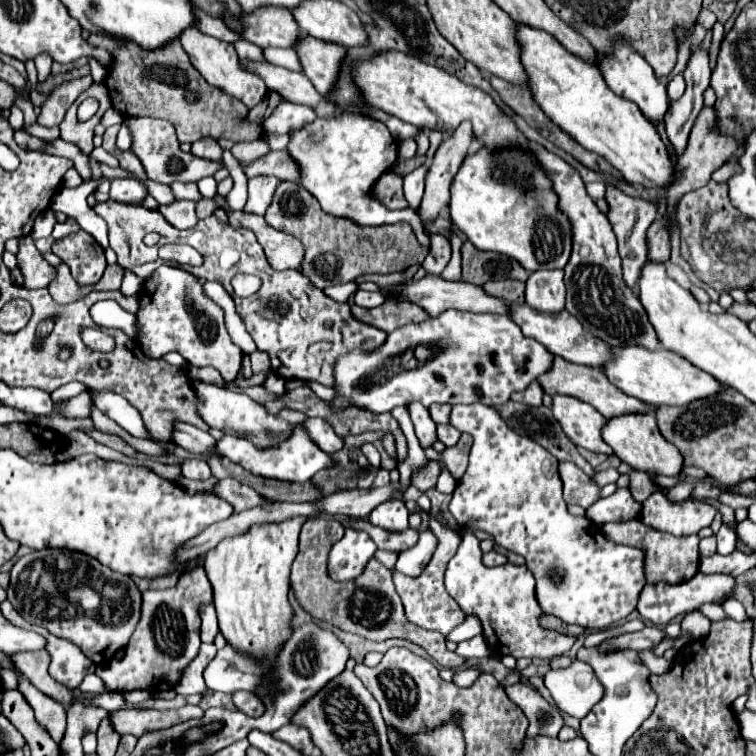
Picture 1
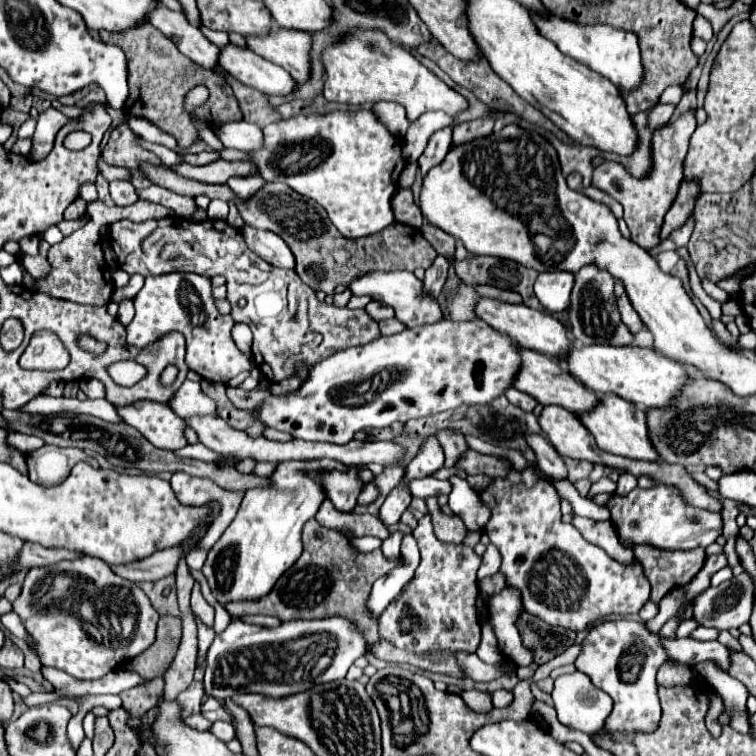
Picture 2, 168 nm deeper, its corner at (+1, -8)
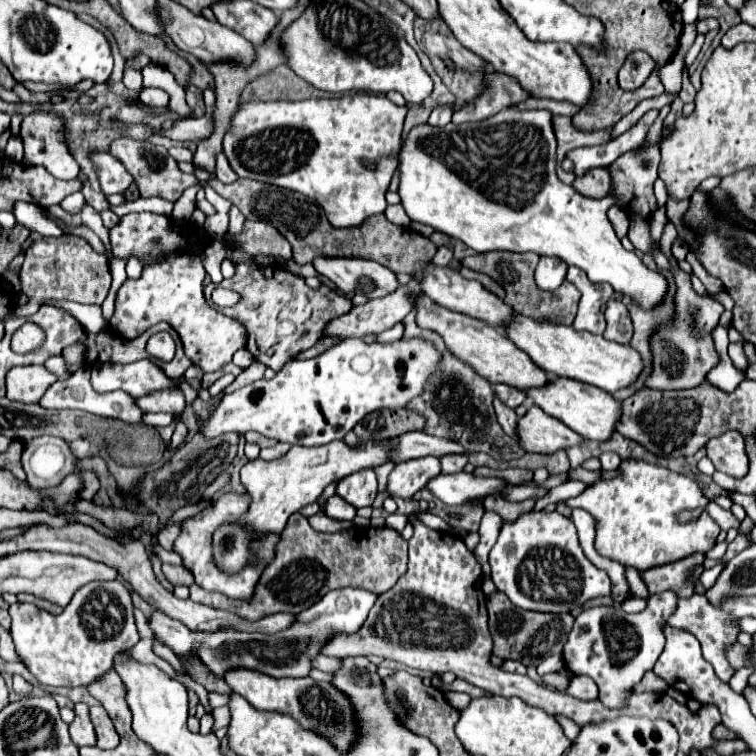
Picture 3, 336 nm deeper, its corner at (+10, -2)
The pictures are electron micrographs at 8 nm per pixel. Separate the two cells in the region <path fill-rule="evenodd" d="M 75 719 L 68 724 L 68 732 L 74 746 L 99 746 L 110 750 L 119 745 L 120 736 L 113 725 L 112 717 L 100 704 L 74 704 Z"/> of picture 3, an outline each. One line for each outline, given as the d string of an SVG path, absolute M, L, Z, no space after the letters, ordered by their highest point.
M84 702L74 704L75 719L68 724L68 732L74 746L96 746L95 729L89 717L90 705Z
M91 704L89 717L95 729L96 746L103 750L110 750L119 745L120 736L113 725L112 717L109 717L102 705Z

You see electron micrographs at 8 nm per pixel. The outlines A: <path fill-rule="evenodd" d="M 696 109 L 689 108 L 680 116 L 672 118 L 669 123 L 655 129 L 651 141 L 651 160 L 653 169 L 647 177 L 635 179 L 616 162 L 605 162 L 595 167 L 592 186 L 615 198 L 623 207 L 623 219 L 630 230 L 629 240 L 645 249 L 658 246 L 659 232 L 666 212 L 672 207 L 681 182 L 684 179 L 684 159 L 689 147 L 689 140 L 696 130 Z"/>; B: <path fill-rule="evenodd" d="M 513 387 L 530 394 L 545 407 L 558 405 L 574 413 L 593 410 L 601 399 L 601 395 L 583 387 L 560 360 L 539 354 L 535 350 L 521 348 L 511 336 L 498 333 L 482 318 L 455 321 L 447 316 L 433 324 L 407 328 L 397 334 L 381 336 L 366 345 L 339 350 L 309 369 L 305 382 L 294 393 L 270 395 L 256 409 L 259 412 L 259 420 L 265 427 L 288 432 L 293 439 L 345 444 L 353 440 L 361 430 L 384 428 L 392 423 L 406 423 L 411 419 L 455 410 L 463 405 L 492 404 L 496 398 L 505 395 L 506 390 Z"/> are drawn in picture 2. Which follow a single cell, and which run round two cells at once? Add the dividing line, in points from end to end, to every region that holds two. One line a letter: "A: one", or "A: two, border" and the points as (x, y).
A: one
B: two, border (521, 348), (521, 367), (515, 376), (514, 386)

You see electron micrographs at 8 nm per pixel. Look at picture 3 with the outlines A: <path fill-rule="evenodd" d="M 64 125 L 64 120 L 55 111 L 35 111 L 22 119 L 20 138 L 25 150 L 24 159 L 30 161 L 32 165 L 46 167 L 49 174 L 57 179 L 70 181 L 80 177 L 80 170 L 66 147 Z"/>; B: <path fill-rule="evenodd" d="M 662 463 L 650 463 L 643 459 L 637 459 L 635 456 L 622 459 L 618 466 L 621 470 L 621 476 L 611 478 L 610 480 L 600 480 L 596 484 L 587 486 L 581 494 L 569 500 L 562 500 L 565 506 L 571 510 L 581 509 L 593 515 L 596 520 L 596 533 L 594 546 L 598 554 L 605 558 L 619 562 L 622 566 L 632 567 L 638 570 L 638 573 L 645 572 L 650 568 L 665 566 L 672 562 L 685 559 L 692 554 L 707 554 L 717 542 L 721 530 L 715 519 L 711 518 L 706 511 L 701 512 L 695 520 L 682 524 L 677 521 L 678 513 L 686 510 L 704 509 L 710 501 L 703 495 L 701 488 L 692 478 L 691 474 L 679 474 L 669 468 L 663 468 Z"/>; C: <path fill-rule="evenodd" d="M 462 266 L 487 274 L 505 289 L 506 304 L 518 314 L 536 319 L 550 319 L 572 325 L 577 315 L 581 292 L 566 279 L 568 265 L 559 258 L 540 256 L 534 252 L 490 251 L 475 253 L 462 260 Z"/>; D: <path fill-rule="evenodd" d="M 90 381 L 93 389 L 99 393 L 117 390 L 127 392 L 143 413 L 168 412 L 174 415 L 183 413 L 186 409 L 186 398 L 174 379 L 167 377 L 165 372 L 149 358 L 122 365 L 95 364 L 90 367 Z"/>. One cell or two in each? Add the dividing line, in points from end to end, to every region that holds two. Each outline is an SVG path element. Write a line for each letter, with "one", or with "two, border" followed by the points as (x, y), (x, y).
A: one
B: one
C: two, border (539, 257), (533, 277), (541, 289), (555, 290), (566, 279)
D: two, border (177, 386), (157, 389), (154, 392), (134, 399)

